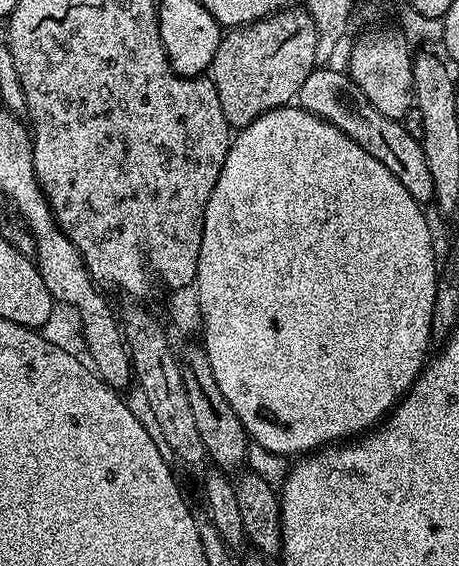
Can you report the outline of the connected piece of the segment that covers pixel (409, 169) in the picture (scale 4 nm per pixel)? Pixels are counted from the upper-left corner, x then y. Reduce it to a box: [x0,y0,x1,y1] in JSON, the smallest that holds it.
[296,66,435,206]

